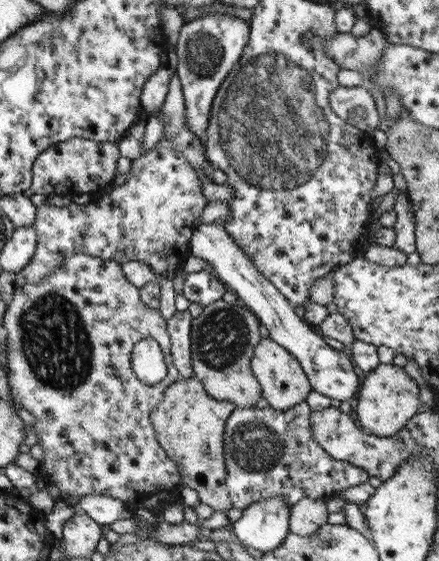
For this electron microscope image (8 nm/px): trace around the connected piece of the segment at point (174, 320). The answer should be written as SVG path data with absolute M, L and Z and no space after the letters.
M175 311L166 320L166 331L170 339L170 354L172 364L179 372L179 377L188 378L192 376L192 365L190 358L191 349L191 315L189 311Z

